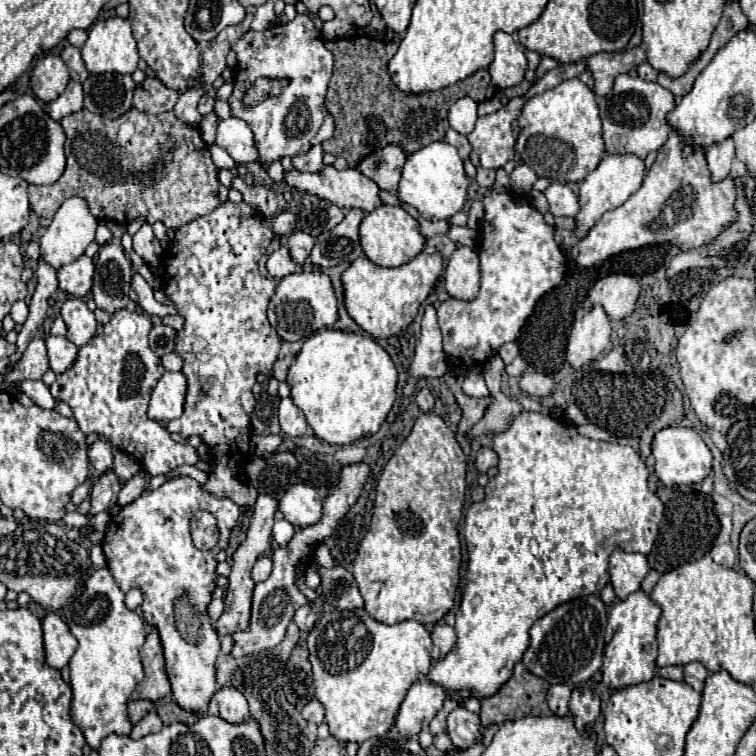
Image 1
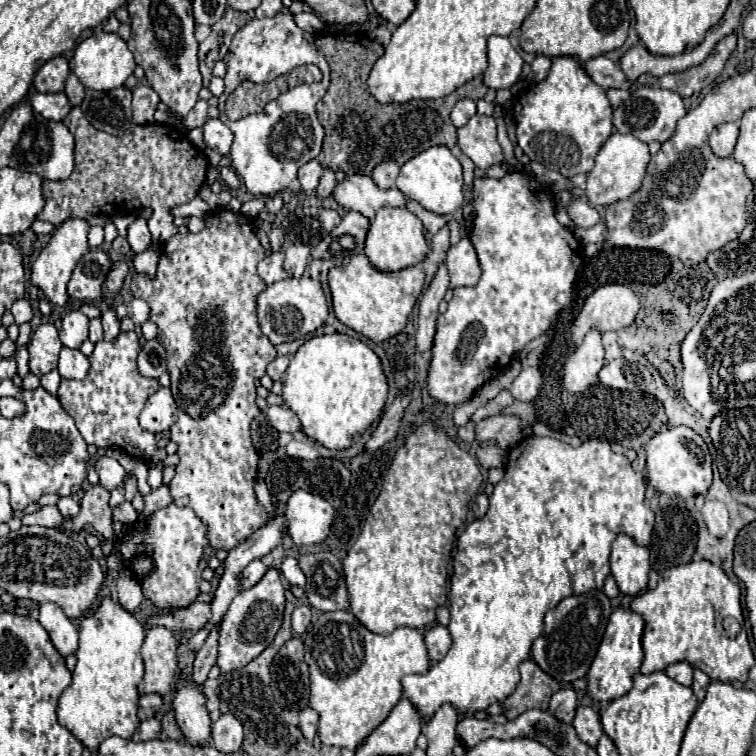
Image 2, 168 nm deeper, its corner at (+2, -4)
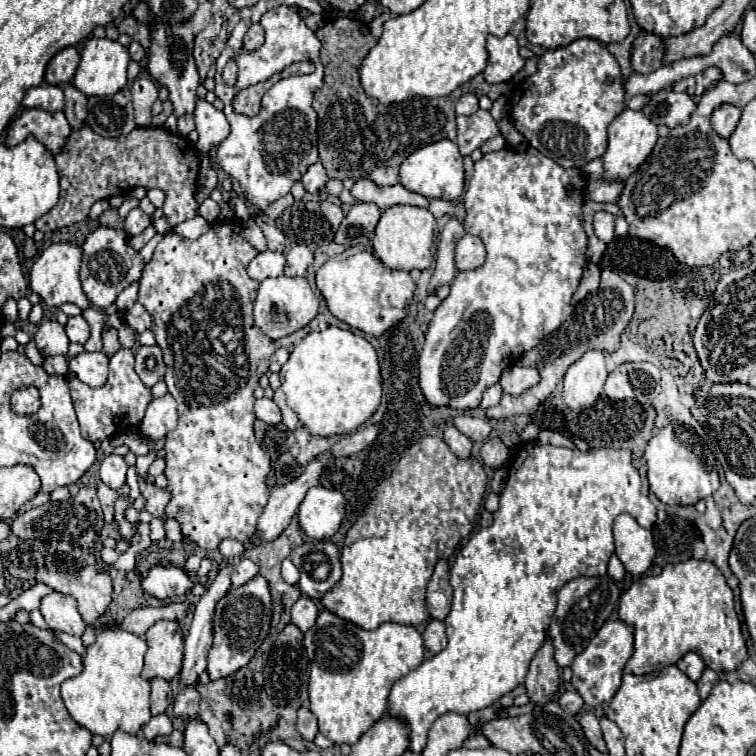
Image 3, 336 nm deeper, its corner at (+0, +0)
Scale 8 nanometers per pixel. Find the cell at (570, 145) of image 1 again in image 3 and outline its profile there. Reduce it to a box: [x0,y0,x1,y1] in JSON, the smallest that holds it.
[510,38,624,168]

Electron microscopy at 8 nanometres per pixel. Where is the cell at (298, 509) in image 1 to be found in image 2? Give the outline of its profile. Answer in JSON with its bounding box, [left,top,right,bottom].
[286,490,334,544]

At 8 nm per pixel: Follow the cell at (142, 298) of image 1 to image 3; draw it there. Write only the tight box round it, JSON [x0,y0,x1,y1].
[124,302,152,334]

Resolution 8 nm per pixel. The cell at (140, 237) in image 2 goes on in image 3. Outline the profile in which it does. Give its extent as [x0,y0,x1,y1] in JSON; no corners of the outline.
[124,208,162,236]

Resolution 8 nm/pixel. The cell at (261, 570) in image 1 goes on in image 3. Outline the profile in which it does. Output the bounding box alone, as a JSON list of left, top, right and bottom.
[232,558,258,586]

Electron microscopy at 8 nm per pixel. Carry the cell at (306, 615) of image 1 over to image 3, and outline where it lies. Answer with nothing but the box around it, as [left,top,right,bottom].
[292,594,318,632]

